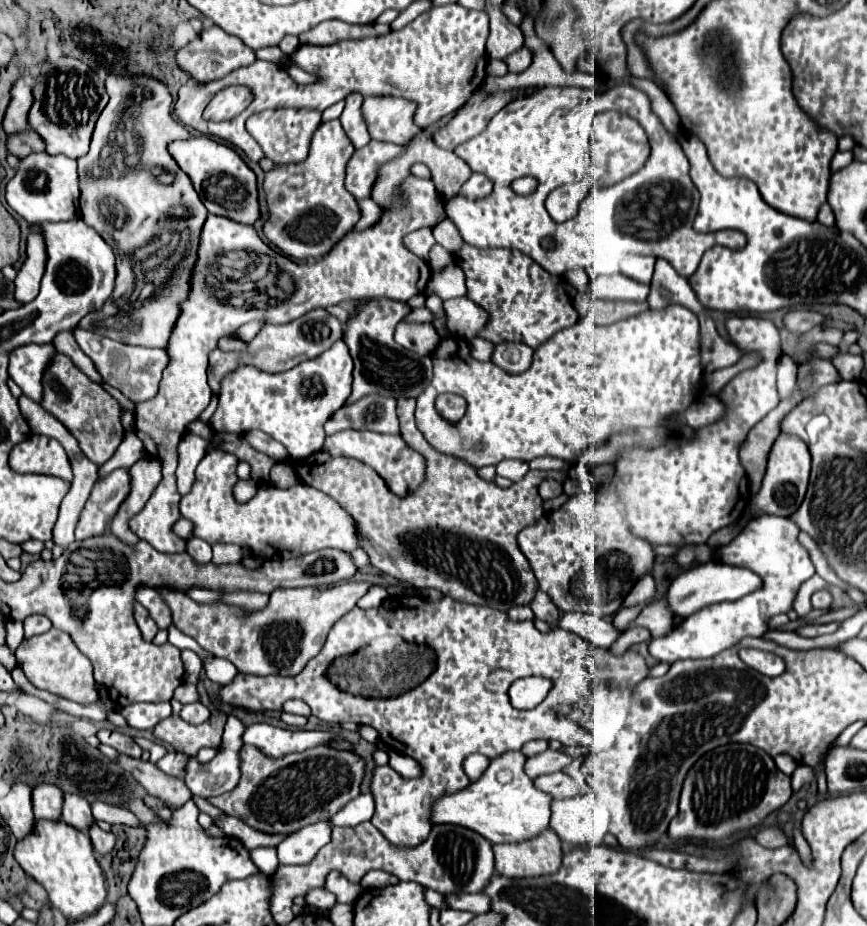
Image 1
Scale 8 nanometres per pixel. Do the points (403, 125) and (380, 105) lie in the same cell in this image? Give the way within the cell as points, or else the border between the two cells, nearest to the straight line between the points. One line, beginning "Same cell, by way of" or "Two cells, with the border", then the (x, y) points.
Same cell, by way of (395, 111)

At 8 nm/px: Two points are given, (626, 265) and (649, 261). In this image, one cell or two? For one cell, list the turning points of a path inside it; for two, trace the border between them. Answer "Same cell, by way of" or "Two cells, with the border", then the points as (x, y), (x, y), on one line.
Same cell, by way of (638, 265)

